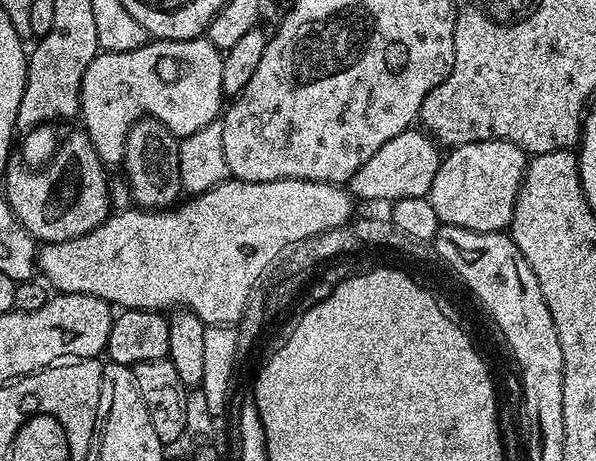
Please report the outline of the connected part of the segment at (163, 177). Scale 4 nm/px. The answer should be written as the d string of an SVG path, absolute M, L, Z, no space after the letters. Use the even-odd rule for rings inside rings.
M144 117L142 121L133 123L125 139L121 170L130 189L130 200L138 208L170 209L180 200L183 184L179 166L179 142L180 138L155 117Z

